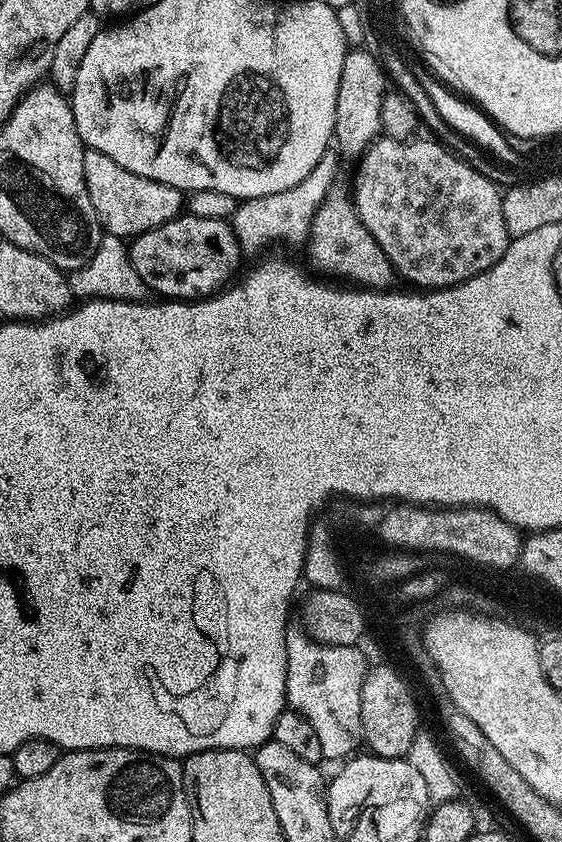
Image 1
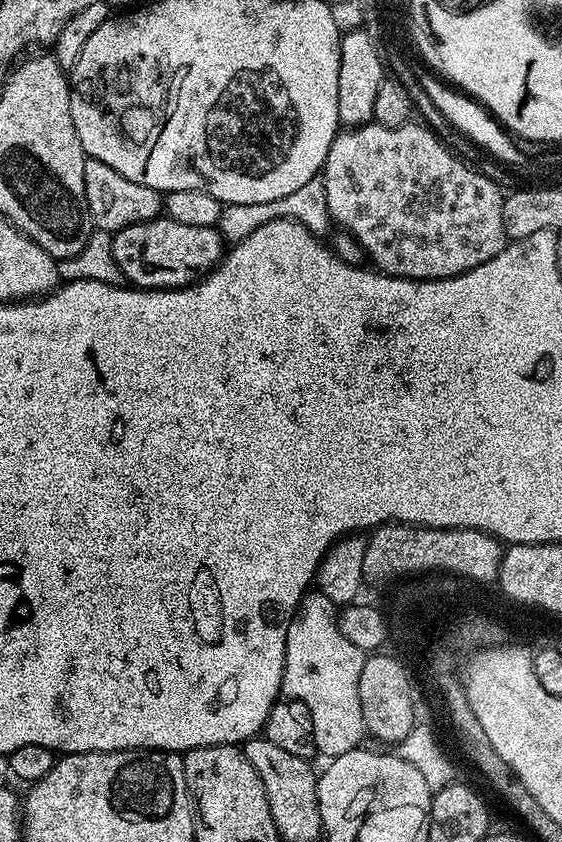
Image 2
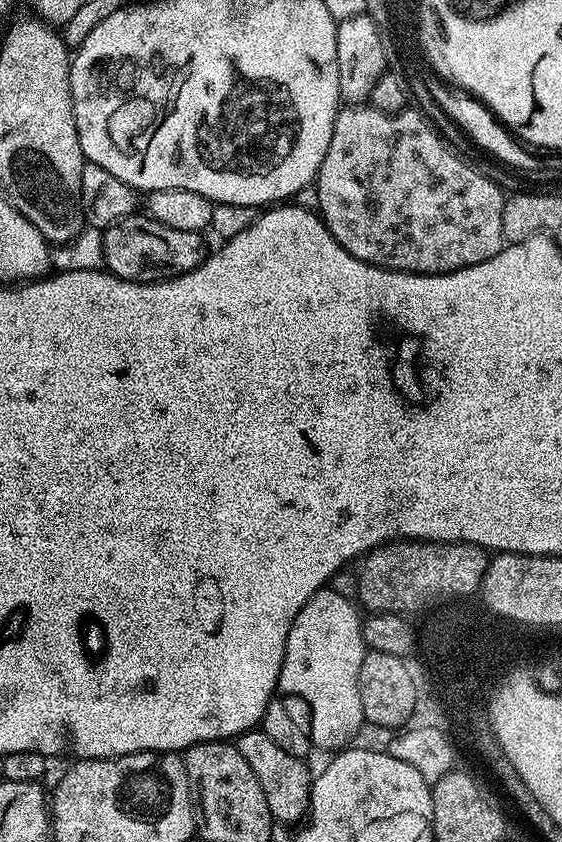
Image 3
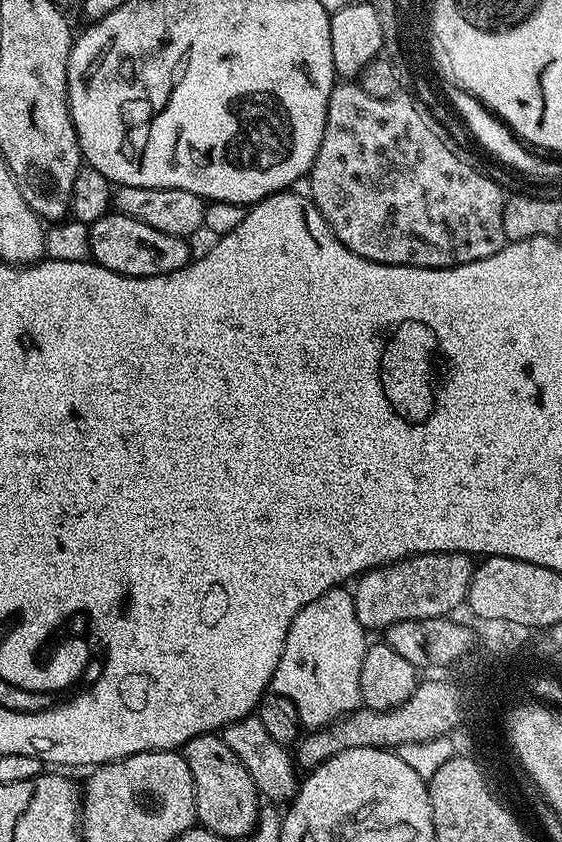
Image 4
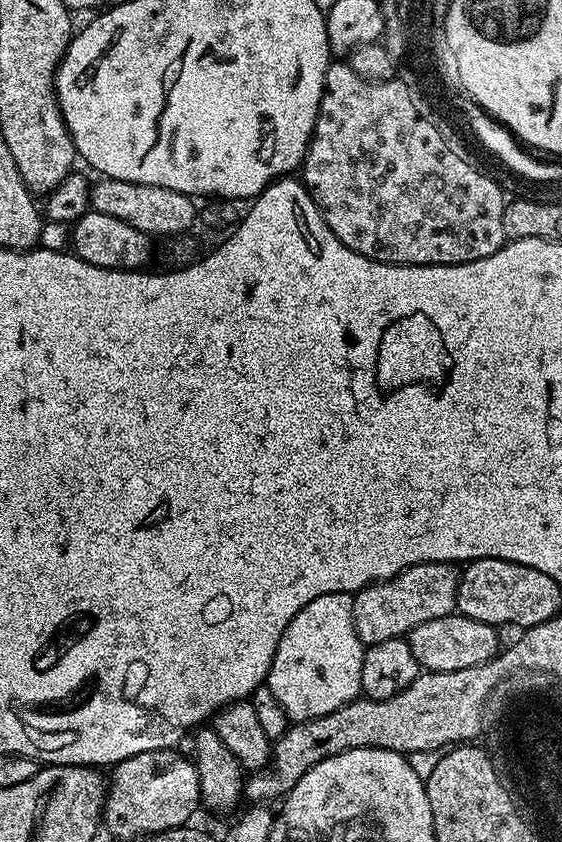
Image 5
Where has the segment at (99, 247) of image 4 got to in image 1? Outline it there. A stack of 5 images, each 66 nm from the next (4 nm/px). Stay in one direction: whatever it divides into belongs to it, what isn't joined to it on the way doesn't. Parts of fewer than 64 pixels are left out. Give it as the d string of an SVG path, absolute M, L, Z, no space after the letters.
M181 214L135 237L128 244L128 257L145 289L153 288L157 297L199 300L217 295L237 275L242 251L229 221Z

